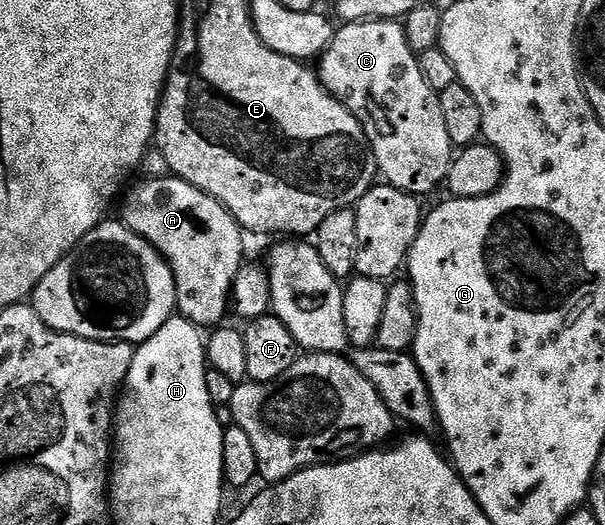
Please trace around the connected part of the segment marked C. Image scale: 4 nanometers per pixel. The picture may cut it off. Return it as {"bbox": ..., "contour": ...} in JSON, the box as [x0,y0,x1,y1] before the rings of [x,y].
{"bbox":[319,20,455,196],"contour":[[[370,20],[344,23],[334,33],[331,44],[319,59],[319,65],[320,82],[329,94],[335,95],[359,120],[369,146],[375,151],[380,177],[388,185],[408,194],[424,196],[444,183],[449,174],[449,165],[455,157],[455,147],[451,144],[451,136],[447,136],[443,108],[439,108],[439,94],[428,86],[427,80],[423,80],[417,55],[407,44],[405,27],[400,21]]]}

